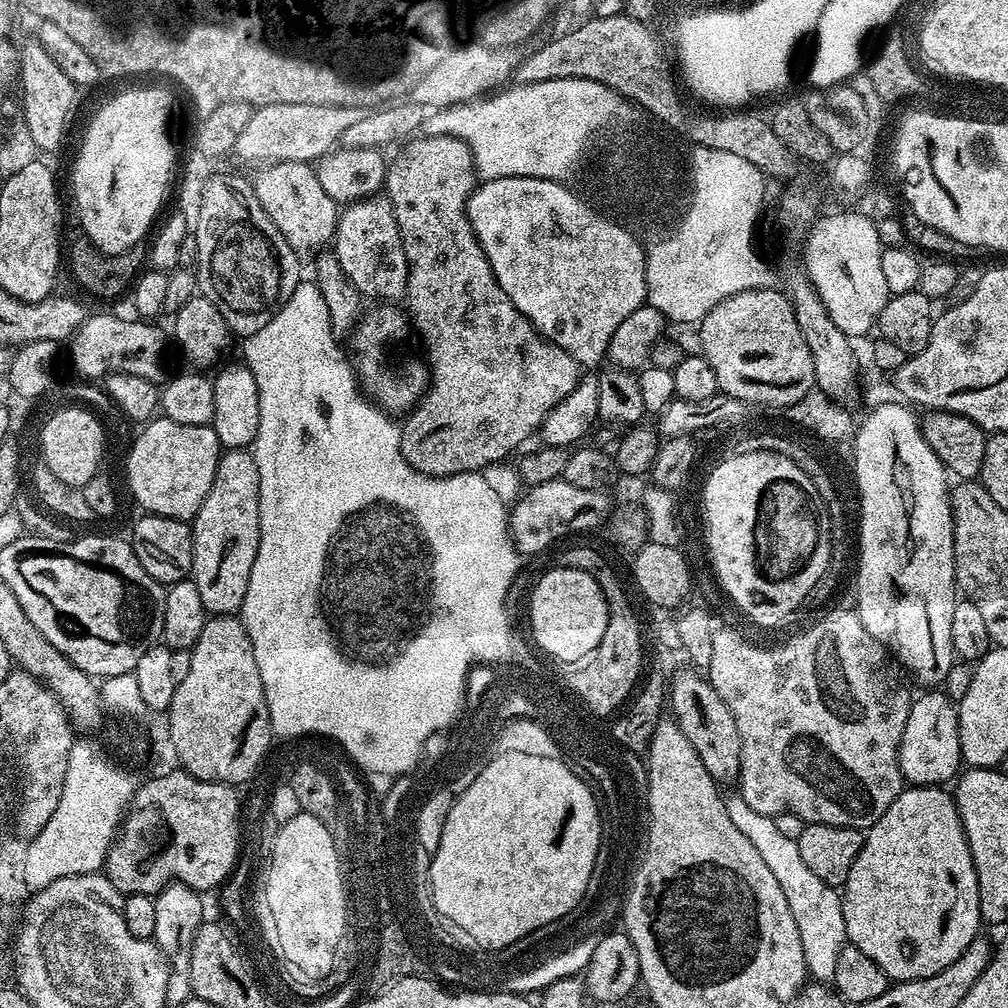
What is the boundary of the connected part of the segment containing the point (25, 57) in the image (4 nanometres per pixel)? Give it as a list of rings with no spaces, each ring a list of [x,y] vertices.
[[[32,38],[24,44],[24,49],[19,49],[19,75],[18,87],[24,91],[24,115],[22,121],[29,128],[30,138],[33,139],[35,147],[40,152],[52,152],[64,140],[64,131],[68,128],[68,119],[72,116],[72,111],[76,108],[76,95],[78,89],[66,74],[62,74],[62,66],[54,62],[54,58],[48,53],[46,46],[40,44],[39,39]]]

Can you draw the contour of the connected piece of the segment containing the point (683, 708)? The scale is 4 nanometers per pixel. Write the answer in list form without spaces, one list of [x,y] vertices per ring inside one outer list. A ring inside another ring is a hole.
[[[691,666],[678,669],[673,676],[671,673],[666,700],[670,712],[672,708],[671,715],[686,734],[690,746],[698,750],[698,758],[702,758],[702,766],[706,766],[710,778],[720,786],[735,785],[739,781],[742,766],[742,742],[728,707],[718,698],[707,679]]]

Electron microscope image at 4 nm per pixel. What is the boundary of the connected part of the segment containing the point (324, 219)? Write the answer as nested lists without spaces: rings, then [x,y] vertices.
[[[278,161],[276,163],[265,163],[255,170],[257,172],[256,177],[252,180],[252,188],[250,187],[251,195],[256,197],[256,200],[262,206],[262,210],[270,218],[270,222],[274,222],[274,226],[278,226],[280,233],[288,239],[293,248],[303,250],[307,244],[324,246],[327,245],[324,244],[327,240],[329,243],[335,237],[338,204],[337,201],[328,197],[326,190],[322,190],[322,182],[318,182],[315,167],[311,163]]]

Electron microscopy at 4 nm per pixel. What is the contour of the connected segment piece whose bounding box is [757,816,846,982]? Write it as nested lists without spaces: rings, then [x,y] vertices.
[[[760,816],[760,828],[764,828],[768,836],[760,836],[758,854],[762,854],[762,862],[766,862],[770,874],[774,874],[785,895],[789,912],[798,928],[798,938],[802,942],[807,975],[816,982],[830,982],[834,978],[834,962],[838,962],[838,954],[846,947],[841,897],[814,878],[814,874],[810,874],[806,862],[802,862],[802,854],[798,854],[795,841],[786,840],[779,834],[778,823],[773,817]]]

